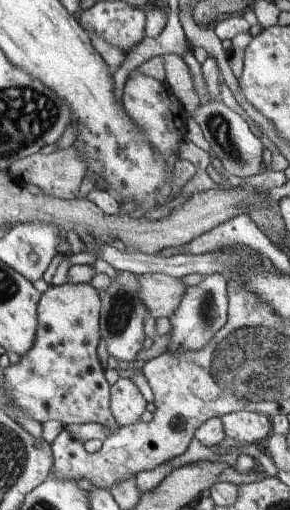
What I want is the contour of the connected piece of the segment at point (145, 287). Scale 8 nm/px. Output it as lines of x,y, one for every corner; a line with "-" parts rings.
140,274
137,278
140,301
149,316
169,318
180,305
186,289
181,279
164,274

